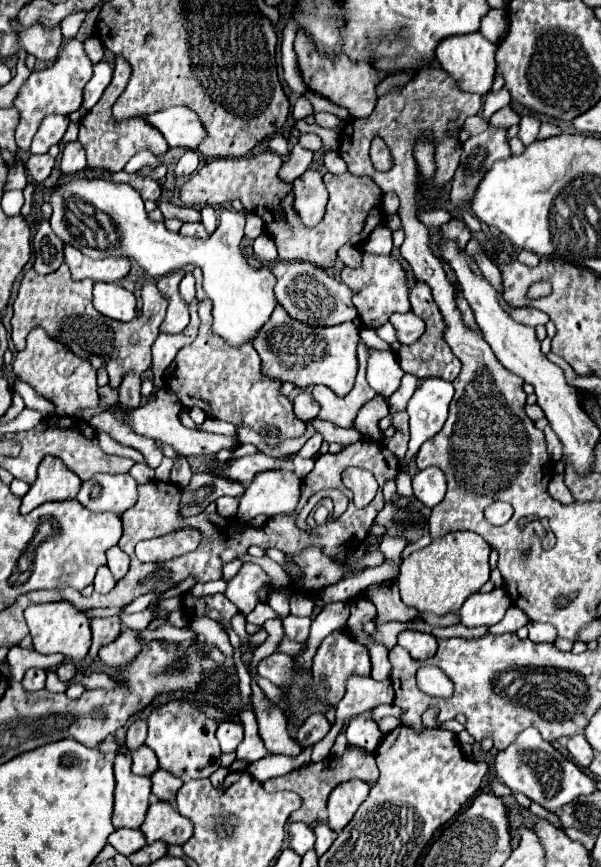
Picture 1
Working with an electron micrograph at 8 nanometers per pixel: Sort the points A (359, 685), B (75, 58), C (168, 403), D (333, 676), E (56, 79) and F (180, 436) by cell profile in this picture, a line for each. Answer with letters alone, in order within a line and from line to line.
A
B E
C F
D

